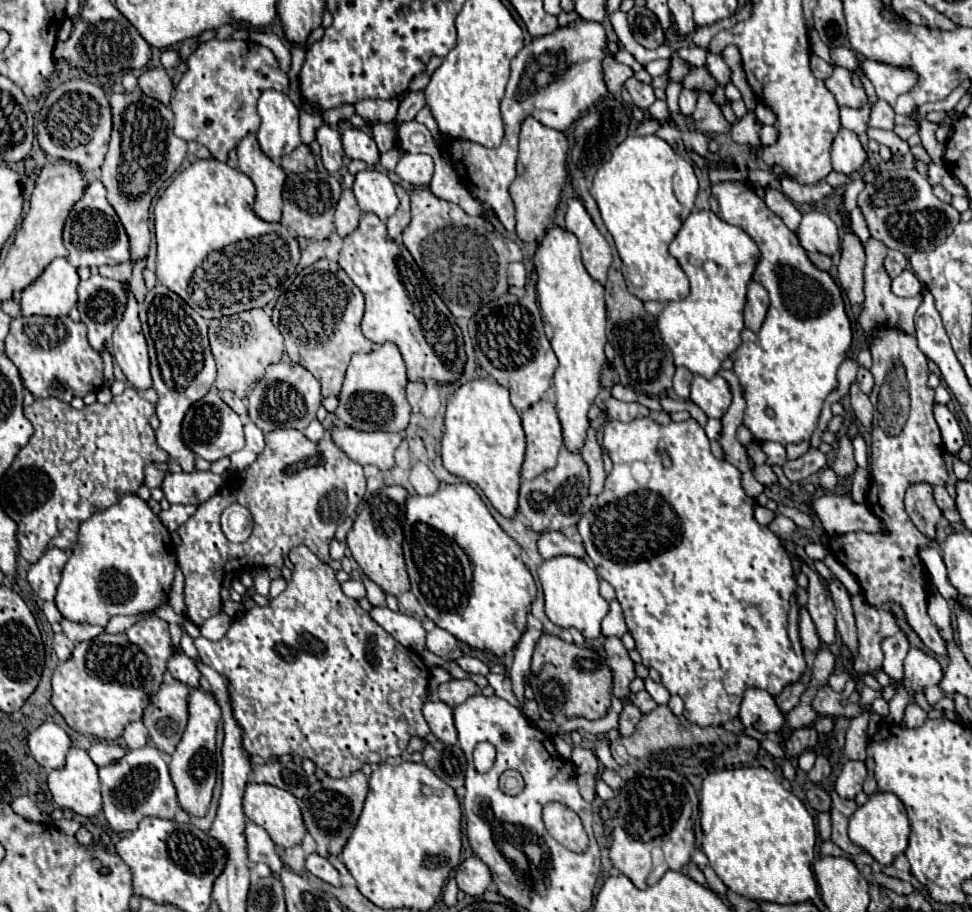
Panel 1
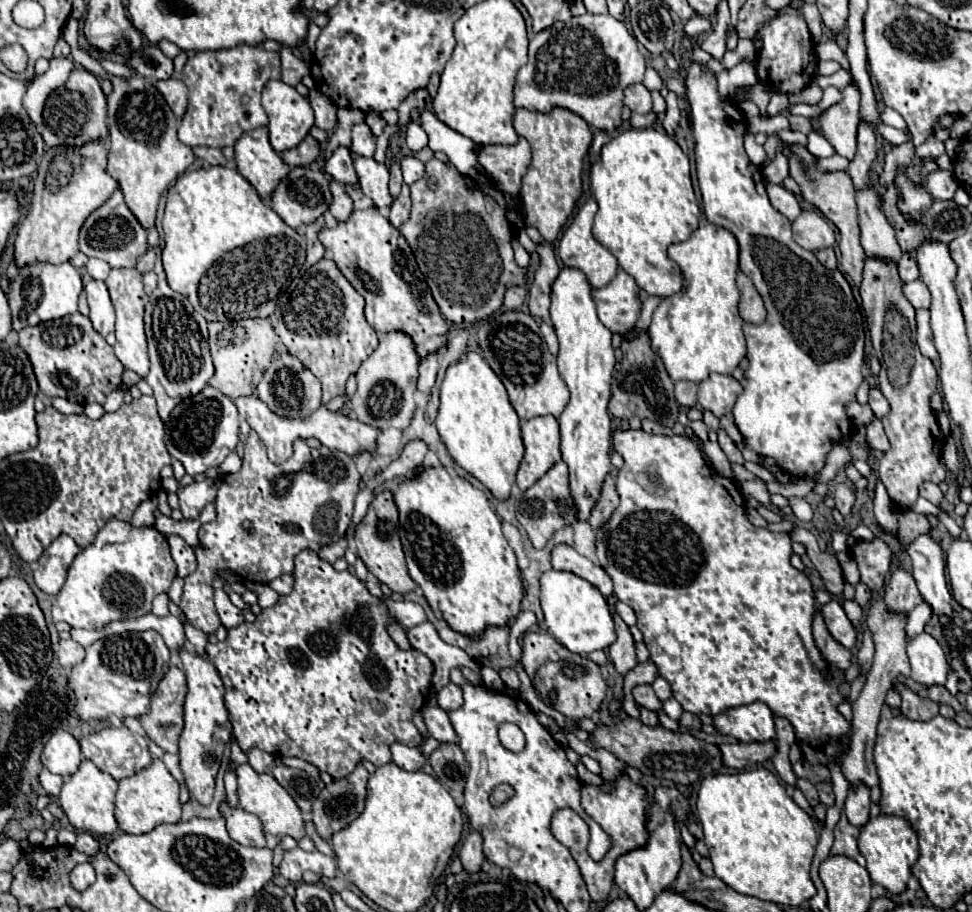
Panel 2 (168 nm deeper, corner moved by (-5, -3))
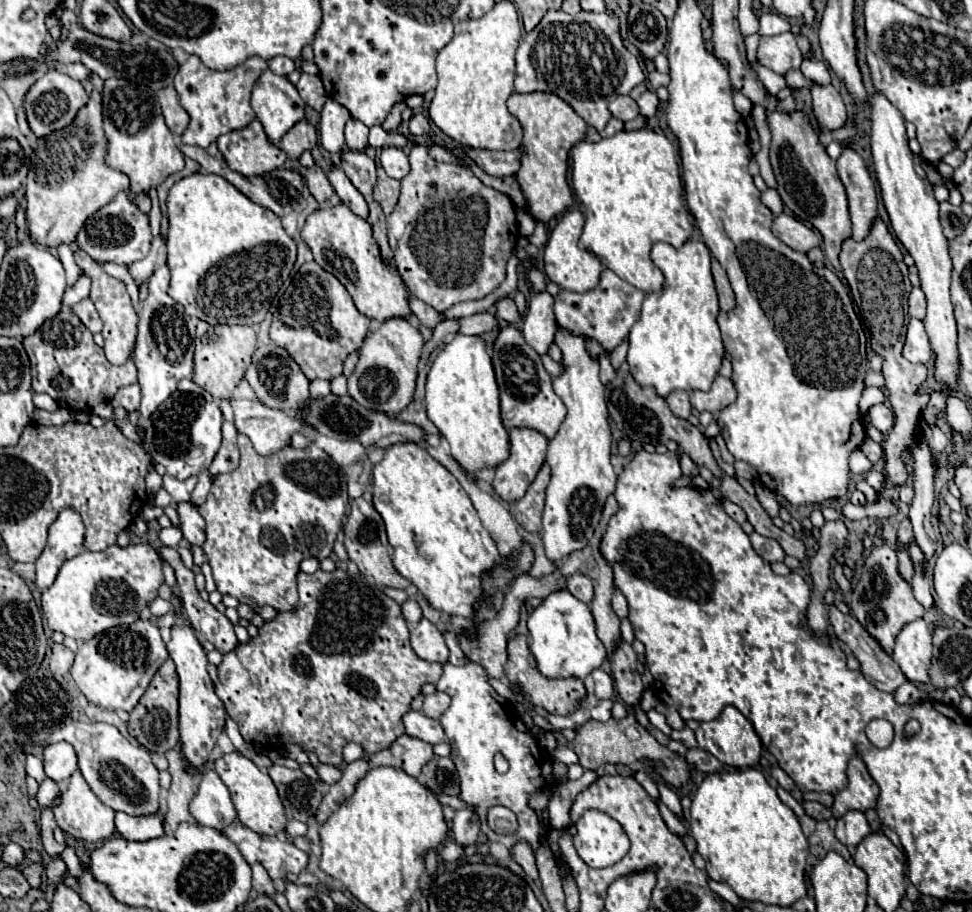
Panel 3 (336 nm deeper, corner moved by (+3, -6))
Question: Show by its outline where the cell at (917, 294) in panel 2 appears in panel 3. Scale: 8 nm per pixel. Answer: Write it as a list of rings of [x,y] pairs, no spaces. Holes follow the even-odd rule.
[[[912,287],[910,295],[908,295],[908,313],[918,319],[926,317],[926,299],[924,299],[924,293],[920,287]]]

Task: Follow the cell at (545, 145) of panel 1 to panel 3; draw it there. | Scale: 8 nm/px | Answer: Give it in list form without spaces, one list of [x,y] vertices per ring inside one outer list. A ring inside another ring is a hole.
[[[534,93],[508,97],[508,111],[520,121],[524,139],[520,145],[522,165],[516,173],[522,195],[526,199],[526,211],[542,223],[550,223],[554,217],[562,215],[572,205],[572,191],[566,181],[568,173],[568,153],[570,149],[586,137],[586,121],[576,115],[576,111],[558,95]]]

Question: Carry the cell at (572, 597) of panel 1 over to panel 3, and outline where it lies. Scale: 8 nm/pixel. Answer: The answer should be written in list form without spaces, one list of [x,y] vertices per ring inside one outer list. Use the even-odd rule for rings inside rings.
[[[552,591],[528,617],[530,631],[530,651],[538,661],[542,675],[550,679],[558,677],[578,677],[584,679],[592,669],[600,667],[606,659],[606,649],[596,635],[596,625],[592,611],[586,603],[578,601],[570,591]]]

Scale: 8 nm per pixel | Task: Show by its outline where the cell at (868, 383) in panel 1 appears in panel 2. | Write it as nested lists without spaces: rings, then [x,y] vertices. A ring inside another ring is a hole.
[[[876,386],[870,390],[870,400],[868,400],[868,404],[872,406],[872,410],[874,410],[874,414],[876,414],[878,418],[888,416],[888,412],[890,412],[888,400],[882,396],[882,392],[880,392]]]

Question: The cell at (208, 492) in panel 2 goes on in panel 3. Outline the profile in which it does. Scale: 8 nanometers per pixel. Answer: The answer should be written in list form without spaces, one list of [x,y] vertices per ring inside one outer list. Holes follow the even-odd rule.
[[[186,501],[186,503],[178,503],[176,511],[178,511],[178,517],[180,517],[180,527],[182,527],[184,539],[192,545],[202,545],[204,519],[198,513],[198,509],[190,501]]]

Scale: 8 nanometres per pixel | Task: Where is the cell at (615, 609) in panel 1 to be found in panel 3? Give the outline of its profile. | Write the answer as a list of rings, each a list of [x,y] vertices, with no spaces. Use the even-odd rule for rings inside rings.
[[[616,591],[614,597],[612,597],[612,609],[620,619],[624,619],[628,615],[628,603],[626,603],[626,599],[624,599],[624,595],[620,591]]]

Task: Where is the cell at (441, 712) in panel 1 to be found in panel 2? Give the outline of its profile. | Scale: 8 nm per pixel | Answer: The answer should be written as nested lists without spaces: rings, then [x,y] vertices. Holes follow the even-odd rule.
[[[426,704],[420,708],[420,712],[422,712],[424,724],[428,728],[428,736],[436,738],[438,742],[452,742],[452,744],[458,742],[458,736],[450,724],[446,710],[442,710],[440,706],[428,706]]]

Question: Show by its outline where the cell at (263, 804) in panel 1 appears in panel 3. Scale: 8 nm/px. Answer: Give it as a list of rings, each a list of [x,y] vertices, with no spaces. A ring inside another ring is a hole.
[[[228,753],[222,755],[220,759],[214,761],[214,769],[220,775],[220,779],[224,781],[224,785],[228,787],[232,801],[236,805],[238,811],[238,819],[252,831],[258,831],[258,835],[280,835],[286,829],[286,815],[284,815],[284,807],[282,801],[278,797],[278,791],[272,783],[272,779],[262,773],[248,757],[240,755],[240,753]]]

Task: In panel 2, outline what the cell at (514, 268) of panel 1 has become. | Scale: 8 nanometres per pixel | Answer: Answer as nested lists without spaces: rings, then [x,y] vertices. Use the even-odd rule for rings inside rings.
[[[512,286],[512,288],[508,288],[508,292],[506,292],[504,306],[506,306],[508,310],[518,310],[518,308],[522,306],[524,298],[526,298],[524,286]]]

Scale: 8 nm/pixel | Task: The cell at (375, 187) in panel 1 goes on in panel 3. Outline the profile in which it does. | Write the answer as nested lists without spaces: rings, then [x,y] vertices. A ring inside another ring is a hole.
[[[342,151],[340,169],[348,175],[352,185],[366,197],[372,197],[376,185],[376,163],[364,151]]]

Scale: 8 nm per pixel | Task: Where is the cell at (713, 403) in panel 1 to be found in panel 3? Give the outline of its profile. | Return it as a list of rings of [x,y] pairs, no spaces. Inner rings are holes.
[[[722,375],[716,377],[710,391],[690,391],[690,403],[696,411],[710,411],[718,415],[726,405],[734,403],[736,389],[734,383]]]

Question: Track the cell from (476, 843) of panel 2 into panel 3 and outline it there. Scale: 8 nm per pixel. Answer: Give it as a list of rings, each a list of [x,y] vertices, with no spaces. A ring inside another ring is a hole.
[[[470,809],[456,811],[456,817],[452,821],[452,831],[454,831],[454,839],[458,845],[462,847],[474,845],[480,835],[480,821]]]

